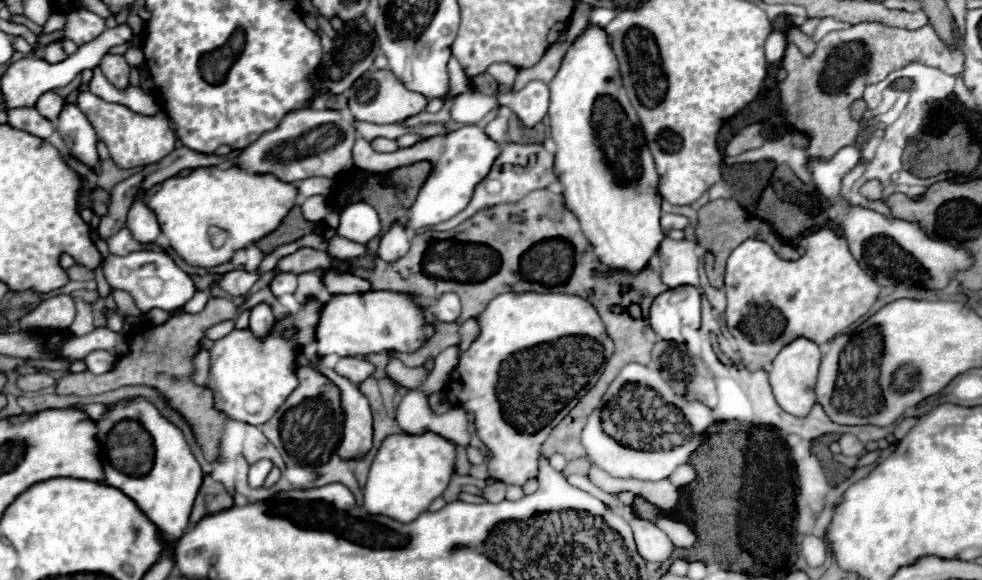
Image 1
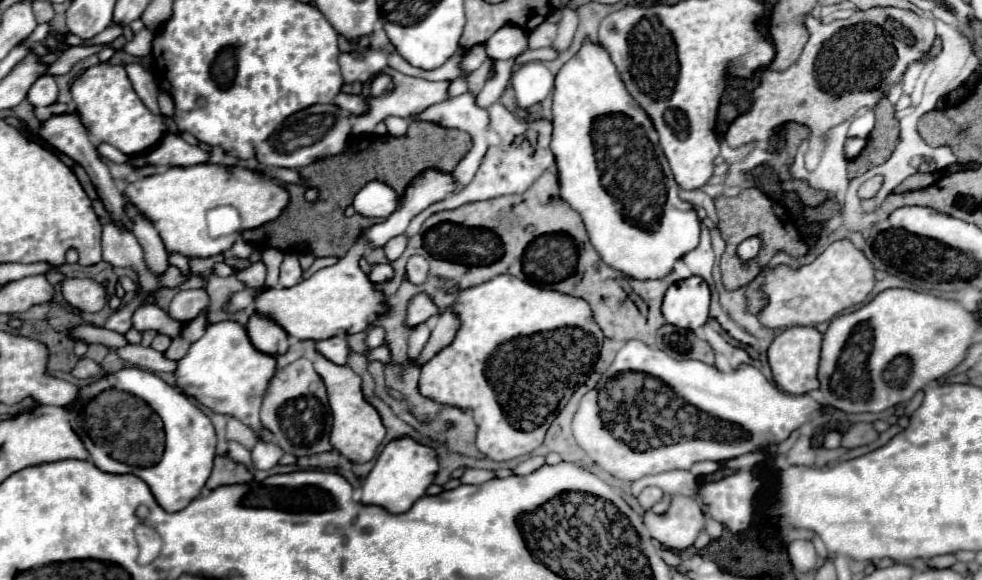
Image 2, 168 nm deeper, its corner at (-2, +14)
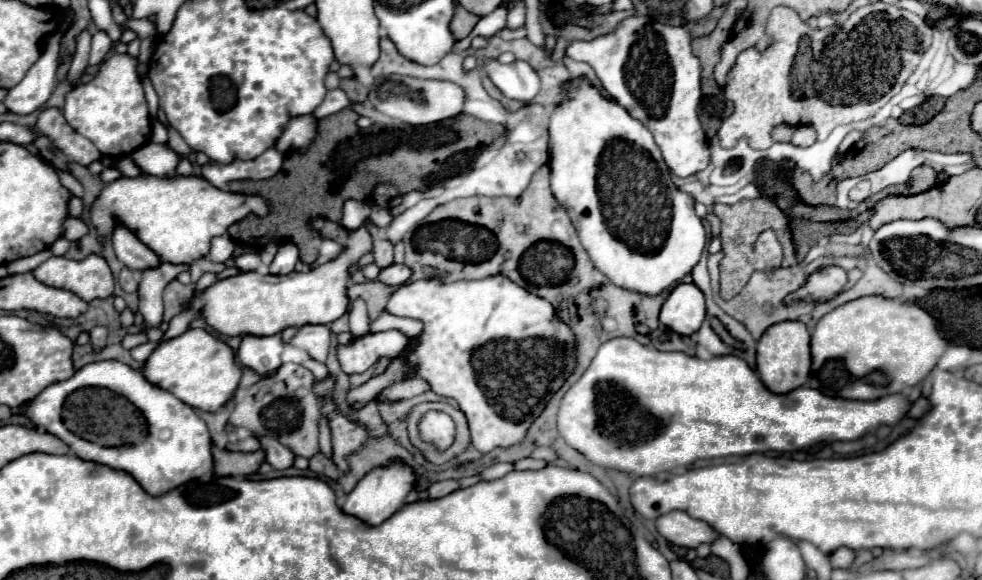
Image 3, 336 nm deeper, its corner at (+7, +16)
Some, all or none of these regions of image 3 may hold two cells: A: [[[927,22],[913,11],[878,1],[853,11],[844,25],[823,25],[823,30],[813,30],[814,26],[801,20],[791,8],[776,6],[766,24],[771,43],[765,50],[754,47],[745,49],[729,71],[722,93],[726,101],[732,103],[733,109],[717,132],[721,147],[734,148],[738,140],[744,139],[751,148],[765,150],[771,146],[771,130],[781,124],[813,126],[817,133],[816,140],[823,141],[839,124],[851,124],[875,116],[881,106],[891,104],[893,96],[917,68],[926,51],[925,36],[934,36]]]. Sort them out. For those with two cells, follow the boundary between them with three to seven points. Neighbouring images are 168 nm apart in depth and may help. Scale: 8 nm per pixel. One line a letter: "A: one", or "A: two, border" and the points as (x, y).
A: one

